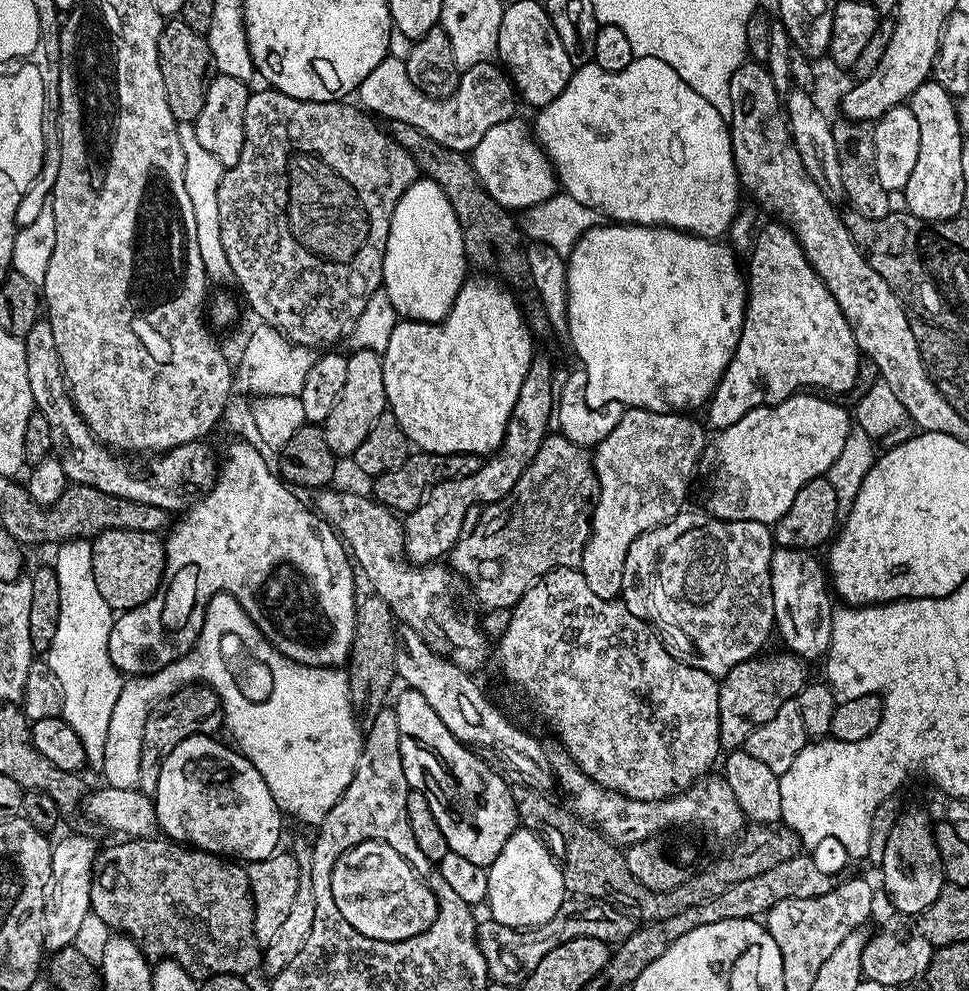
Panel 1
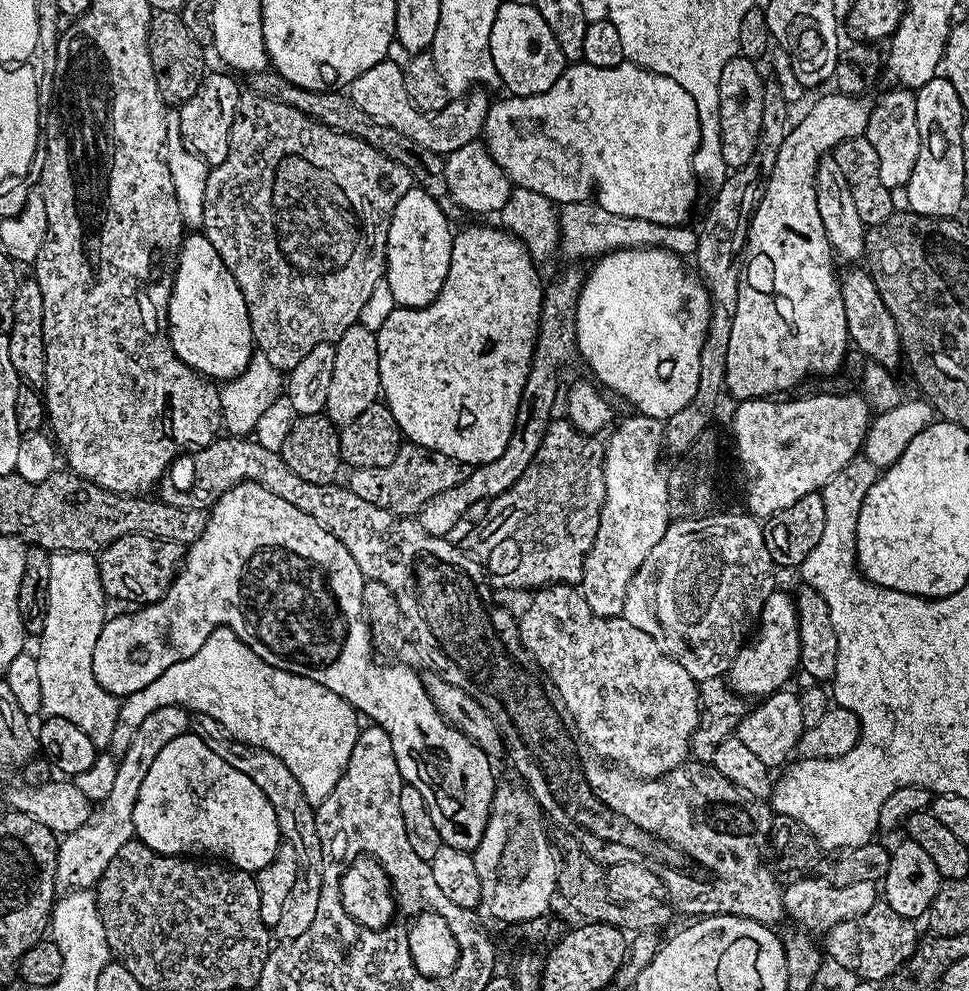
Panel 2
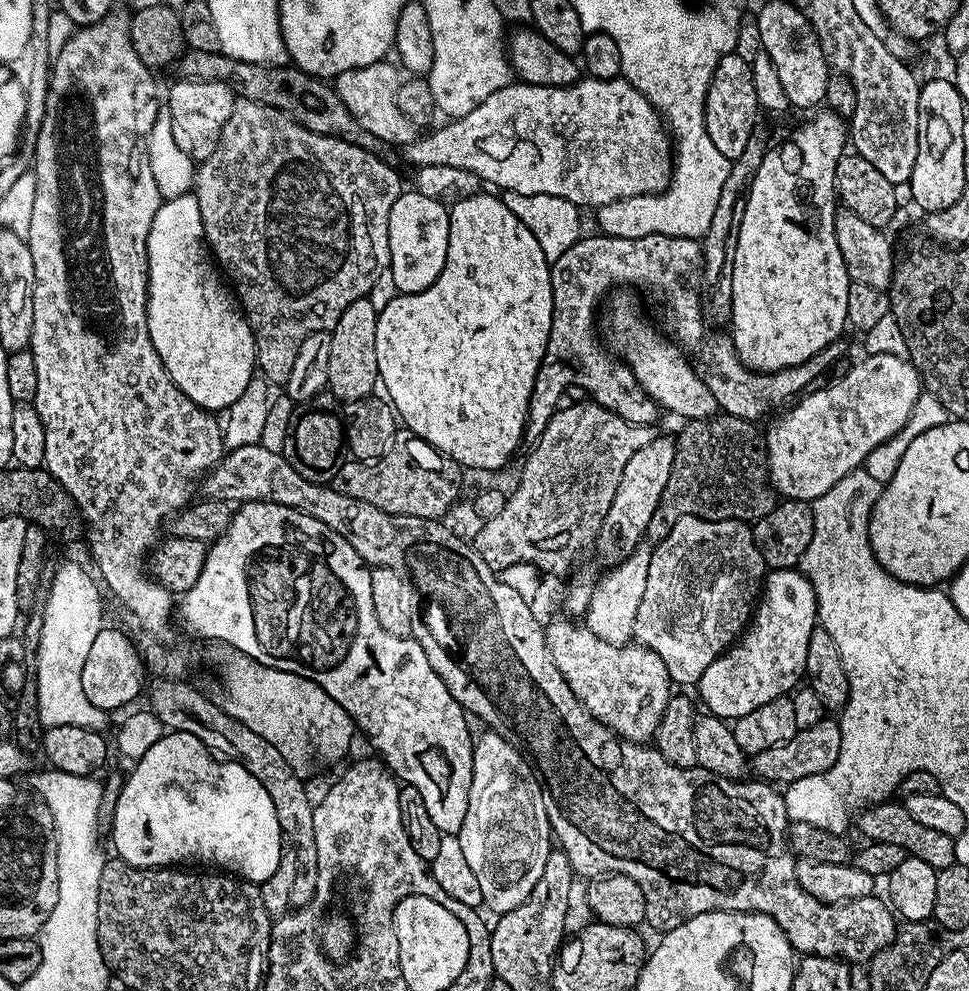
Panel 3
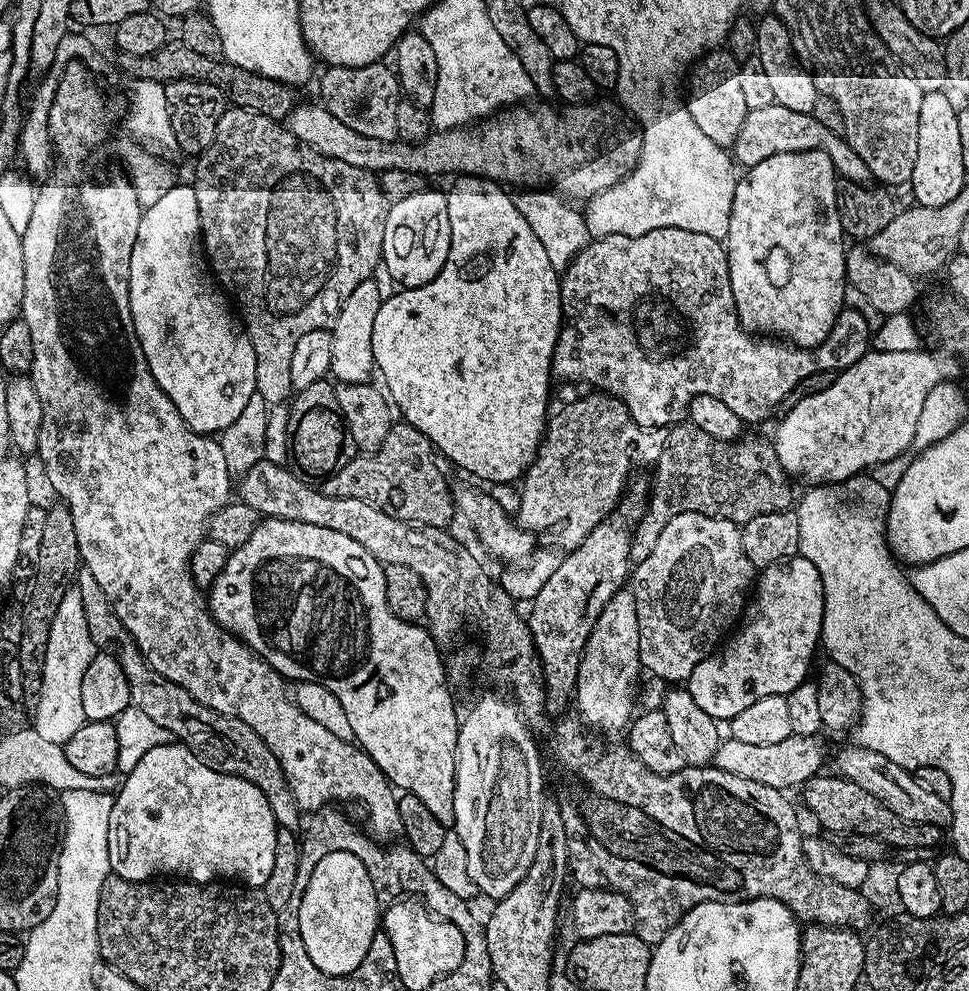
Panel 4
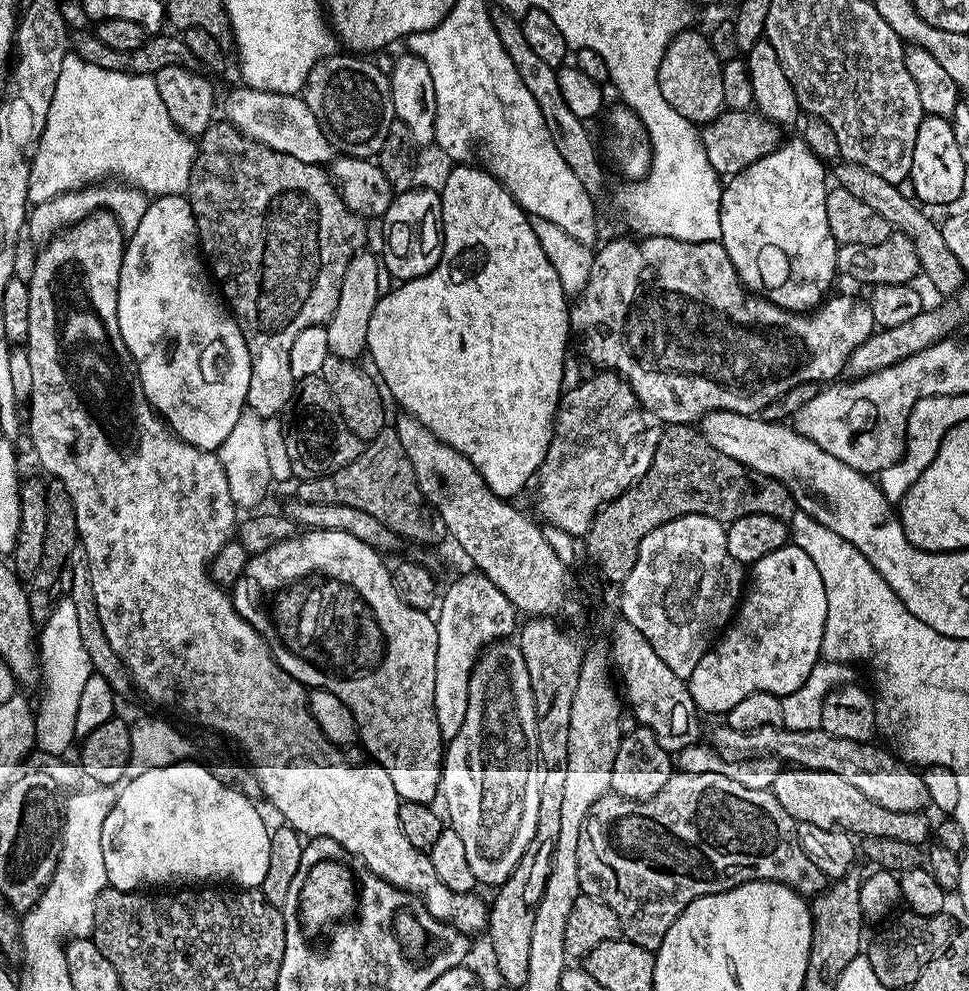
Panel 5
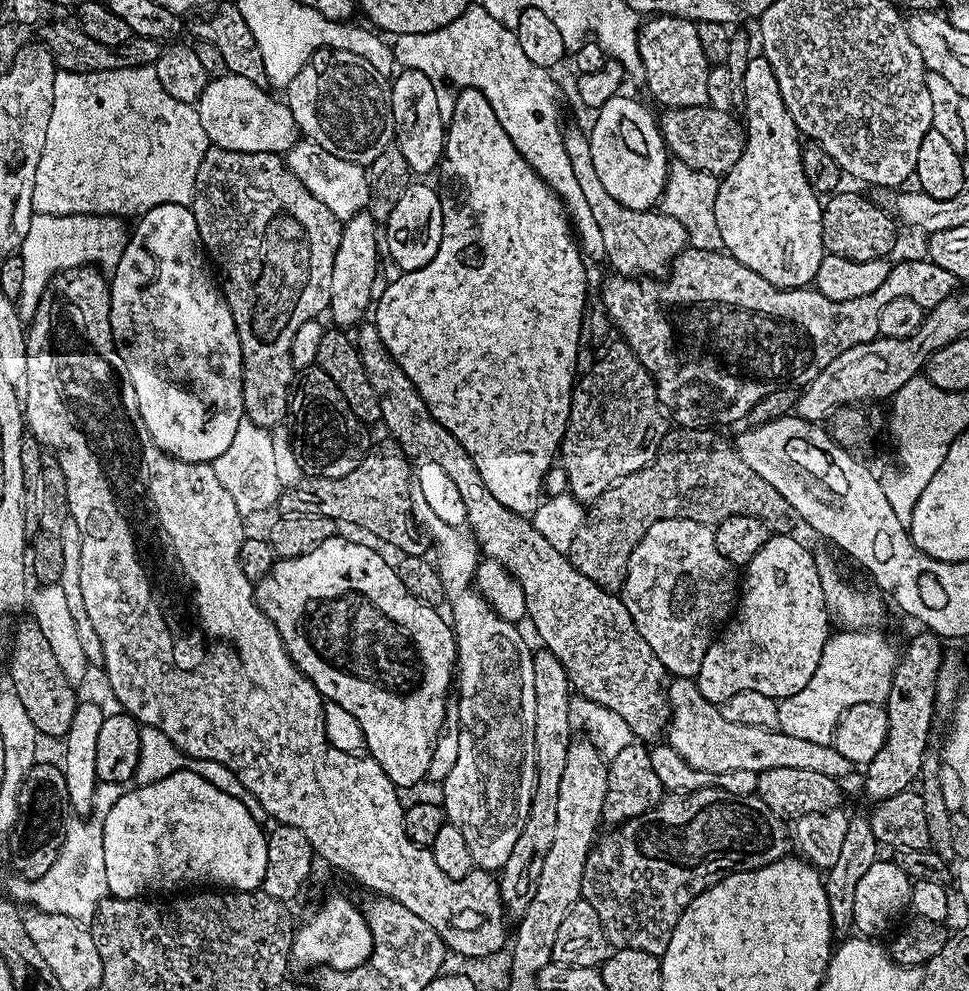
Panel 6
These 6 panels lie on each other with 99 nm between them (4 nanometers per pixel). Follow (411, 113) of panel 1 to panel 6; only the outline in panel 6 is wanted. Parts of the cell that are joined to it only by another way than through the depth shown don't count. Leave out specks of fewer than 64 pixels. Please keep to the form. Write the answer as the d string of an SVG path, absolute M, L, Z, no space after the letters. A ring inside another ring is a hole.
M320 48L294 74L286 89L286 103L301 137L330 150L346 162L372 164L393 143L392 85L366 58L337 48Z

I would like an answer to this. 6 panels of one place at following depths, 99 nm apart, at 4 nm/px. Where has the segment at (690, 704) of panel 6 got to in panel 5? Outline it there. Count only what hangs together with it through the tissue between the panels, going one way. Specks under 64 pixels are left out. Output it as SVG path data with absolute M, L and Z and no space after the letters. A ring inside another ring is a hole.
M721 725L712 736L711 743L721 755L746 758L752 755L771 756L788 766L822 770L826 774L839 774L846 778L870 802L886 806L886 810L924 812L929 807L926 782L915 767L901 762L891 751L883 752L872 742L854 742L850 738L834 738L821 727L814 730L790 730L783 726L760 727L754 732L736 731Z

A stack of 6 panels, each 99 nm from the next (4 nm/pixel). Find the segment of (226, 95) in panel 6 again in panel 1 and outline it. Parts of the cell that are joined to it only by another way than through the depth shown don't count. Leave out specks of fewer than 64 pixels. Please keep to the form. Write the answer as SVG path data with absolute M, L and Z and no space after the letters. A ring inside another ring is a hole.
M637 56L632 59L626 70L611 72L602 70L595 62L581 64L572 73L566 88L562 90L558 98L554 98L549 105L544 106L535 113L536 130L534 126L534 139L541 149L547 153L549 162L555 172L556 179L561 189L568 191L567 199L573 205L581 204L590 206L600 213L601 217L621 224L654 224L666 228L676 228L679 232L690 232L694 236L704 236L708 240L723 237L729 231L732 221L741 211L740 192L742 185L740 175L736 173L736 163L732 153L732 134L726 118L698 94L698 90L690 90L682 78L678 78L678 70L674 66L666 66L662 58L650 58L649 56Z

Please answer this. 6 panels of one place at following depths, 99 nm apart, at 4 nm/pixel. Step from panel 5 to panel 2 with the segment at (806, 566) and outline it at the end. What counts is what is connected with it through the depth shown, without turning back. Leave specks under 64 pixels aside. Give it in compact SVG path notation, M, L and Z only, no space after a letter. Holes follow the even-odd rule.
M773 590L770 598L760 611L758 627L750 642L745 643L726 673L727 683L740 698L763 698L779 692L784 684L800 668L800 635L798 634L798 614L791 595Z

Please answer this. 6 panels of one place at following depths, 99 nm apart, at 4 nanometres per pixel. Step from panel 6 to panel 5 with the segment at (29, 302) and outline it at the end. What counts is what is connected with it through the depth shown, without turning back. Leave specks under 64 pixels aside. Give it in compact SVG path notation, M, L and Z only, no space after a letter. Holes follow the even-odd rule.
M85 186L78 192L67 192L50 202L31 205L26 221L26 236L39 242L47 242L58 232L64 231L70 224L85 220L97 210L107 210L115 216L120 228L126 234L138 230L138 222L142 222L142 214L148 209L150 200L139 188L119 186L120 188L100 188L104 186Z

